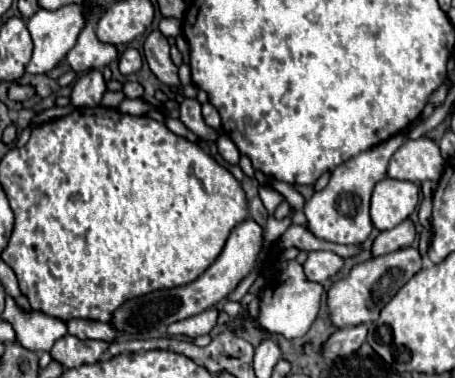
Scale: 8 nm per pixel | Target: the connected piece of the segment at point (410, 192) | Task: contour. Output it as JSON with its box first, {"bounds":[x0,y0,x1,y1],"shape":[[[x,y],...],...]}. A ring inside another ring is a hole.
{"bounds":[371,177,419,231],"shape":[[[385,177],[373,189],[371,219],[379,231],[393,229],[405,221],[419,203],[419,187],[411,181]]]}

